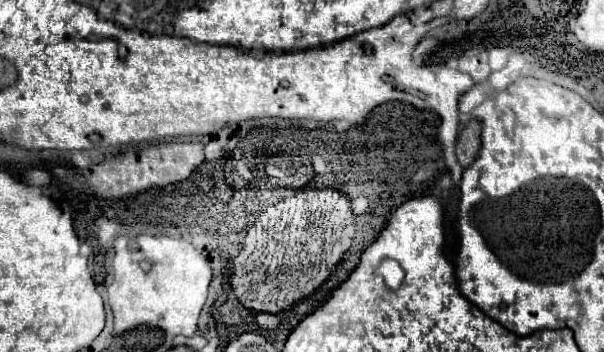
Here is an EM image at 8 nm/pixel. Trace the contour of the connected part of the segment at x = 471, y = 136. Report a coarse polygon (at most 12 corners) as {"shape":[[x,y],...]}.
{"shape":[[471,119],[457,139],[457,159],[469,167],[481,149],[481,123]]}

